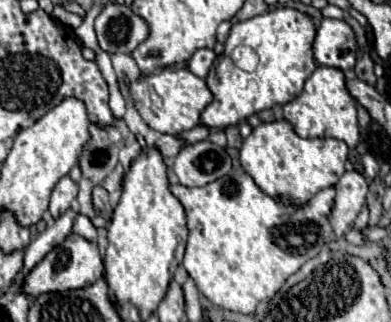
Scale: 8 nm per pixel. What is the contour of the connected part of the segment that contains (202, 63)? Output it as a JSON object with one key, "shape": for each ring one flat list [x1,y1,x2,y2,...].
{"shape":[[199,49,191,59,189,59,189,71,195,73,197,77,207,77,213,61,217,55,211,49]]}

